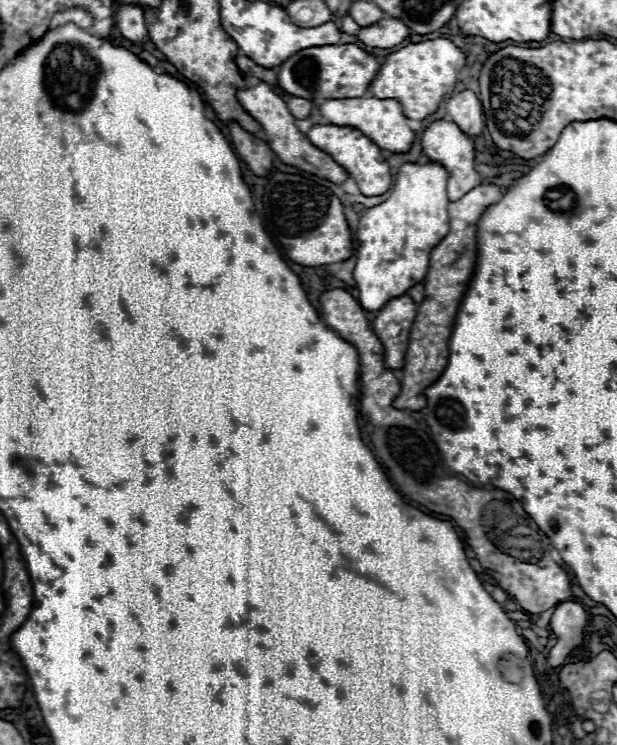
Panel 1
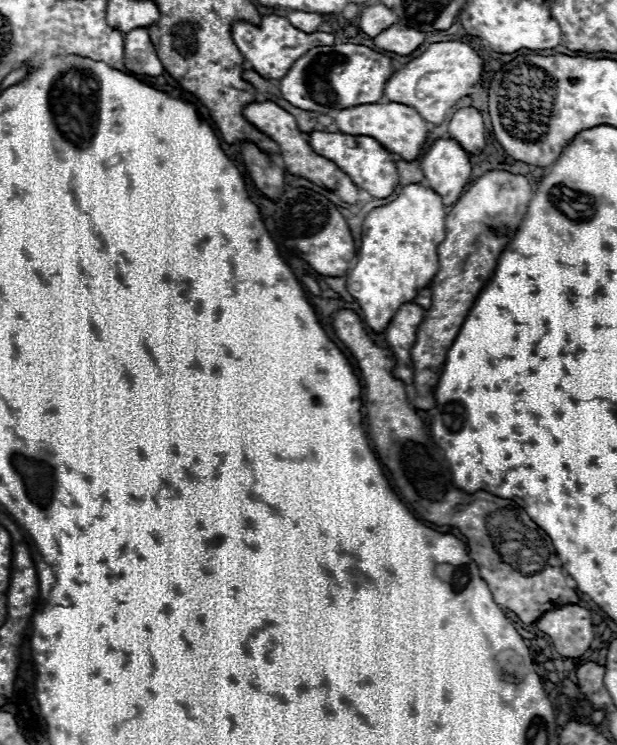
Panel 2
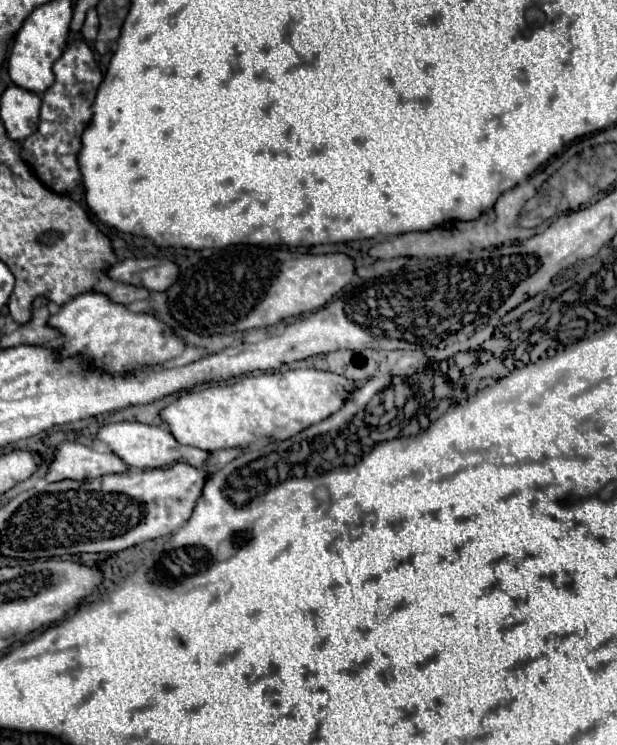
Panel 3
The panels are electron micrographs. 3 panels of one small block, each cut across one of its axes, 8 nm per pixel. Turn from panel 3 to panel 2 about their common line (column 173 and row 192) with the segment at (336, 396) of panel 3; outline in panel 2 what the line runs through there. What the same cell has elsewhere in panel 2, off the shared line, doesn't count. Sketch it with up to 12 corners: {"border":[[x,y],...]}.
{"border":[[442,198],[374,208],[346,288],[384,332],[438,274]]}

